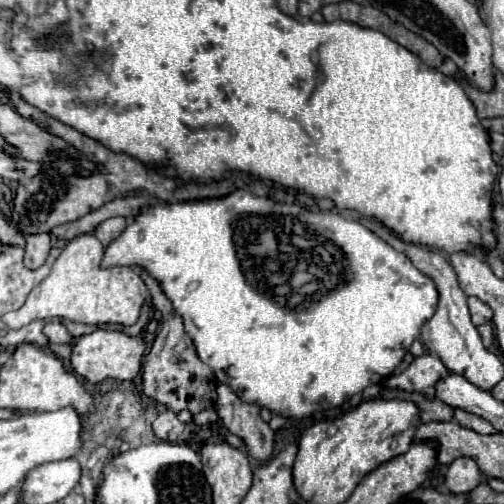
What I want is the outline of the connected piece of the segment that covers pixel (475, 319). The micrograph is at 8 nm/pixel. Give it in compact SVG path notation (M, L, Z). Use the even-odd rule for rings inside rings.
M468 297L468 307L470 307L472 323L474 323L476 327L492 321L492 309L490 309L486 303L482 303L478 297Z

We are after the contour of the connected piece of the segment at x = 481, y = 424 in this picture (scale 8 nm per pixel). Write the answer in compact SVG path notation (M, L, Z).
M456 409L454 419L456 419L462 427L472 429L472 431L476 431L476 433L480 433L480 435L494 435L494 433L498 433L486 419L478 417L478 415L472 415L472 413L466 413L466 411L462 411L462 409Z

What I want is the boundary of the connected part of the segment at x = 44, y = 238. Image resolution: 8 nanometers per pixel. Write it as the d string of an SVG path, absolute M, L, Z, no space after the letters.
M40 233L40 235L32 235L26 237L28 245L26 245L26 257L24 257L24 265L28 269L38 269L44 265L48 253L50 253L50 235Z

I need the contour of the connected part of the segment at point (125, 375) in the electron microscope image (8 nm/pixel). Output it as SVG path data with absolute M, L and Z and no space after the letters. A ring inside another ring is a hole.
M94 331L90 335L82 335L72 345L70 365L72 371L84 377L90 383L98 383L104 377L114 377L120 381L131 381L140 371L140 361L144 355L144 341L142 337L128 337L120 331Z

